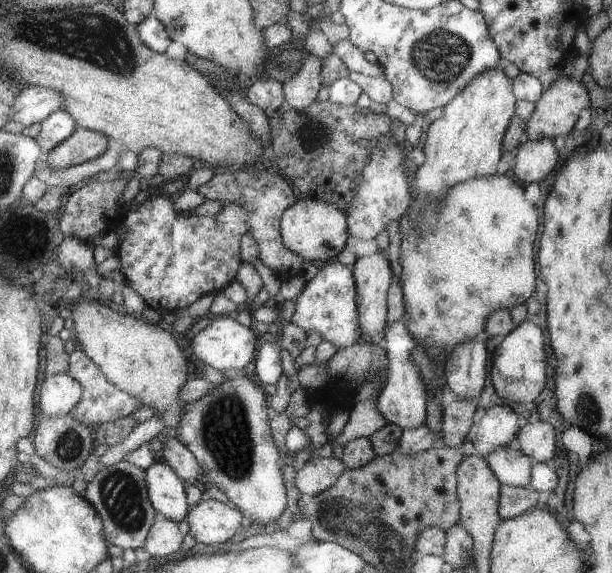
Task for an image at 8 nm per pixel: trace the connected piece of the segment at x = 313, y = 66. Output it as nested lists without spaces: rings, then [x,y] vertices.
[[[309,54],[295,76],[284,83],[286,104],[294,110],[305,110],[317,99],[323,87],[323,59],[316,54]]]

